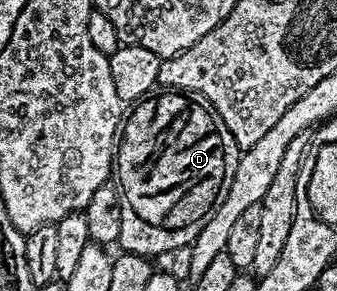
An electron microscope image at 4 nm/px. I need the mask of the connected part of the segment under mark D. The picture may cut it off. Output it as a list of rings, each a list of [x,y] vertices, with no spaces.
[[[162,90],[137,101],[131,108],[134,109],[129,109],[116,144],[116,183],[122,207],[118,244],[122,252],[160,258],[165,252],[193,244],[212,214],[216,214],[232,186],[240,149],[216,106],[198,92]]]

